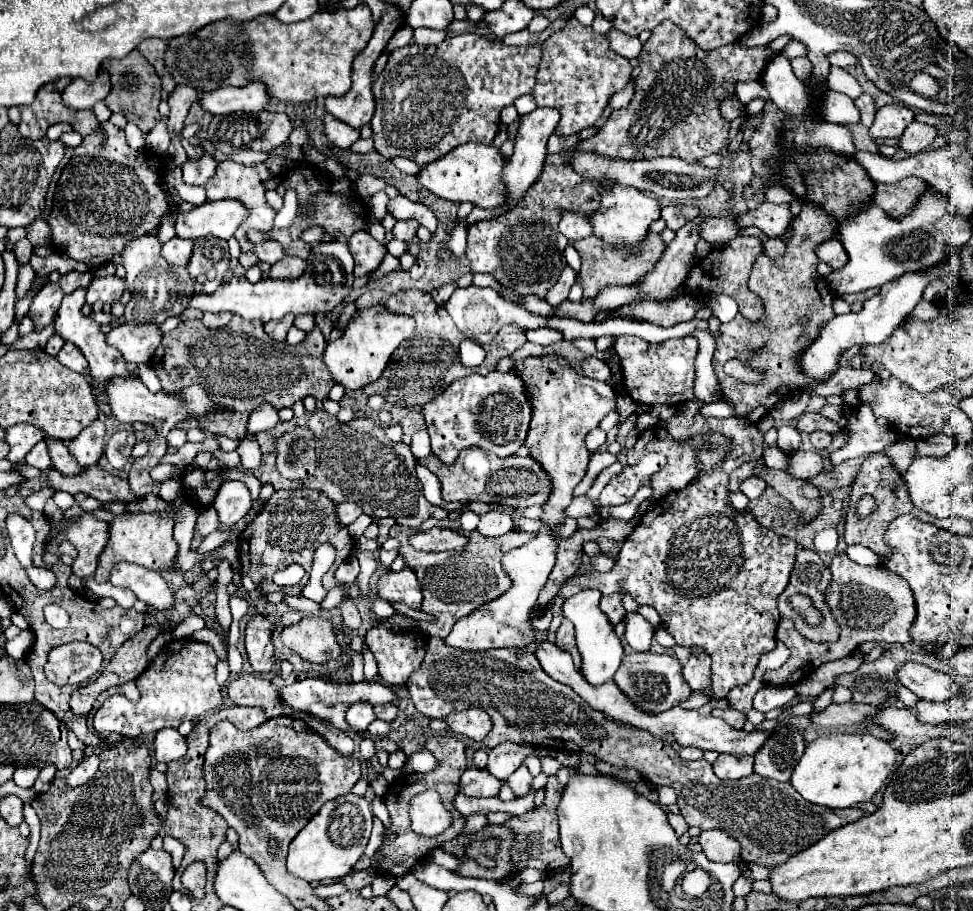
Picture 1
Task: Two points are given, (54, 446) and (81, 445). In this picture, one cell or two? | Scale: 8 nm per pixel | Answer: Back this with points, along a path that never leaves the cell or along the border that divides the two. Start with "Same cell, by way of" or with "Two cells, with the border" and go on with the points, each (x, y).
Two cells, with the border (67, 444), (70, 454), (74, 456), (74, 458), (78, 461), (78, 464), (85, 469)

